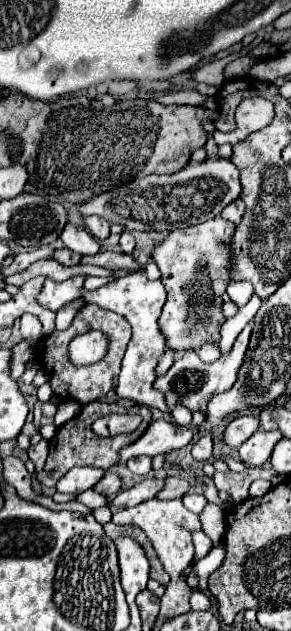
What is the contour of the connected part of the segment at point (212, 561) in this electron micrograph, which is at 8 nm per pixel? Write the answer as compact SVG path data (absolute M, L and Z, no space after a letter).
M218 545L218 547L214 547L204 559L200 559L198 563L196 563L196 573L198 573L198 577L200 577L200 589L204 591L204 593L208 593L208 577L222 565L222 561L226 559L226 551L224 551L224 545Z

